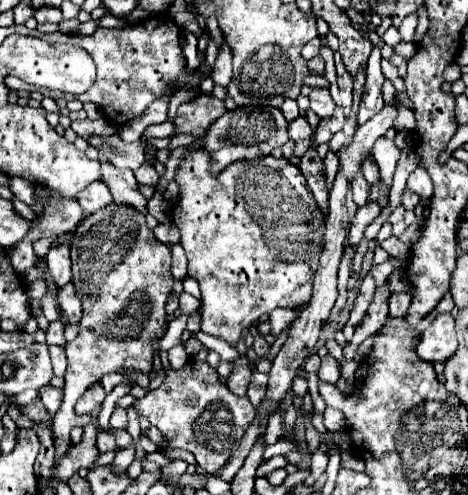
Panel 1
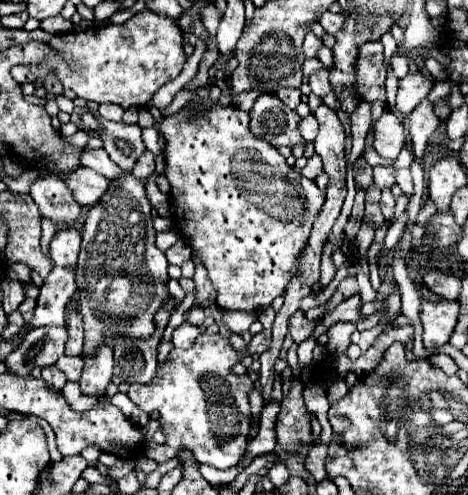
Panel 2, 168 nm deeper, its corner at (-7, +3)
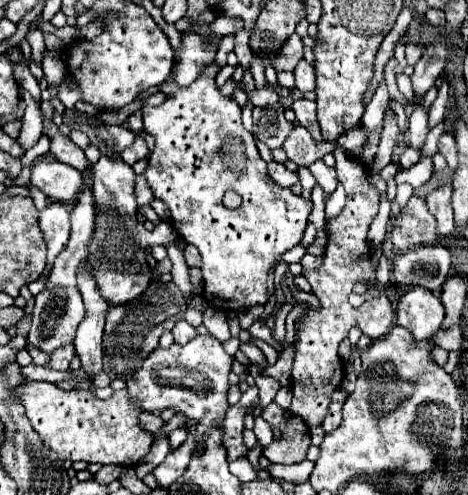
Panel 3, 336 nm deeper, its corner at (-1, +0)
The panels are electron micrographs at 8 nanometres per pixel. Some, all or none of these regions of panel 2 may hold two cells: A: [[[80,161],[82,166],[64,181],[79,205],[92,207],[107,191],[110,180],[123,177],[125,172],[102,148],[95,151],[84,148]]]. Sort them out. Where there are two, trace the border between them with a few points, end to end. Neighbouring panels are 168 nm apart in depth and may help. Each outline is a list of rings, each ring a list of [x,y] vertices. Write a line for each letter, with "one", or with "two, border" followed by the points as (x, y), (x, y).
A: two, border (82, 166), (87, 166), (99, 172), (109, 180)

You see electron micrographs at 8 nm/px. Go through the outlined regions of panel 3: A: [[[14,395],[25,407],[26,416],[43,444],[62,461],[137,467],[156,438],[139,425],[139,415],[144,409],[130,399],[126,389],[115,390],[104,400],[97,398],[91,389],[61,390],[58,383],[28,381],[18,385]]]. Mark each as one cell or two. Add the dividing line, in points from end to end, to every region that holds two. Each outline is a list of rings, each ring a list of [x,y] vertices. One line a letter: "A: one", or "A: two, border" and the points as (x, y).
A: one

